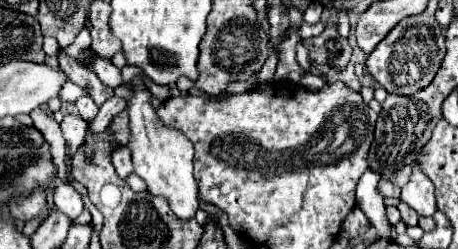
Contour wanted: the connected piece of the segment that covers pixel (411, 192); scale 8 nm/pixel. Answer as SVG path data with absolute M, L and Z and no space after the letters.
M415 160L415 164L413 164L409 182L401 188L401 202L409 204L419 216L433 216L433 212L437 210L433 182L421 170L419 160Z

